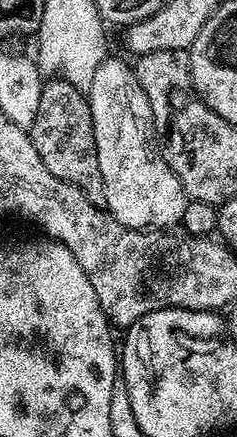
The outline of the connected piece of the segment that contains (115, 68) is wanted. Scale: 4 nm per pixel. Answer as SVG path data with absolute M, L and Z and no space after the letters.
M113 55L106 56L105 62L95 71L91 83L87 87L89 106L91 107L91 123L95 127L95 151L99 155L99 172L103 174L103 187L105 188L104 208L114 217L120 225L126 225L129 229L168 229L176 226L183 219L183 211L187 204L187 198L175 171L171 171L169 164L165 162L159 148L159 133L156 133L153 120L153 104L149 102L148 95L143 91L139 83L134 66Z

